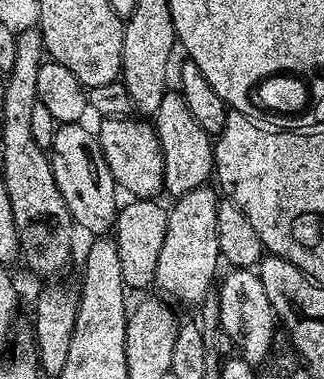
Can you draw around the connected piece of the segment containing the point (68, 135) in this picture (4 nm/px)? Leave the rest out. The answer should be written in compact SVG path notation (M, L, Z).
M80 121L58 125L47 155L52 166L52 177L67 202L74 225L81 227L82 224L87 231L94 232L94 237L101 238L114 231L119 211L119 187L109 170L96 133L83 125Z

